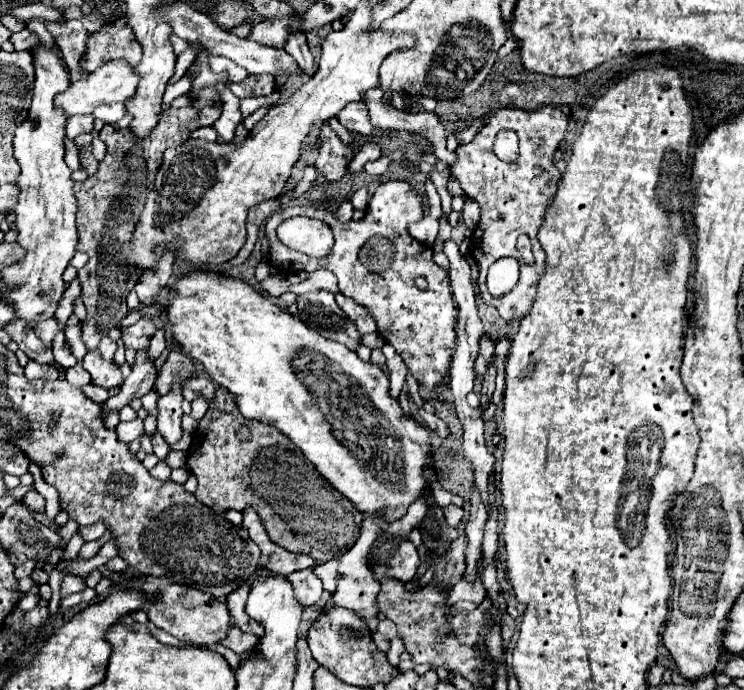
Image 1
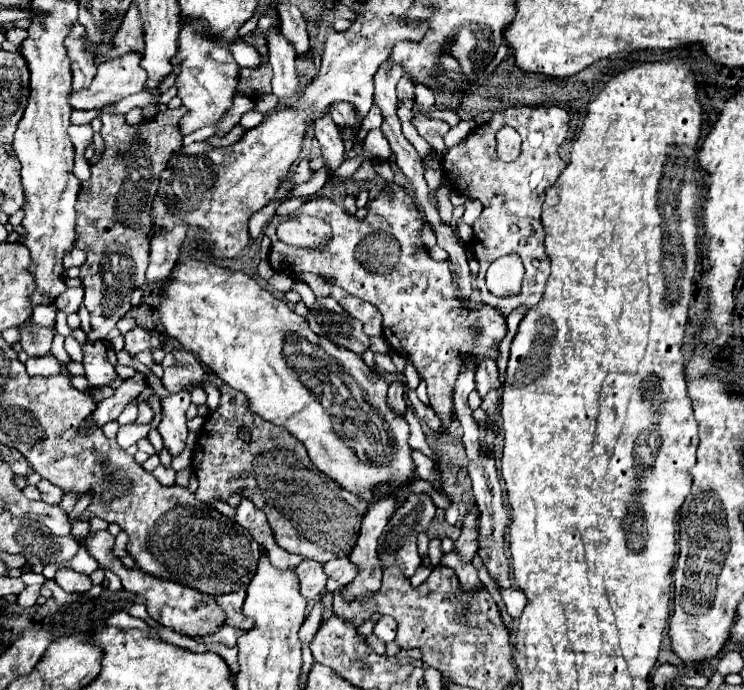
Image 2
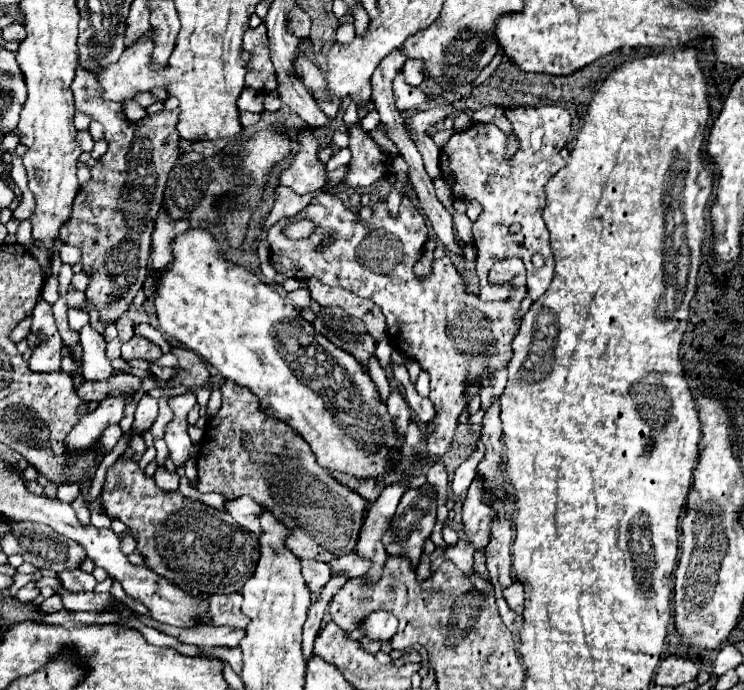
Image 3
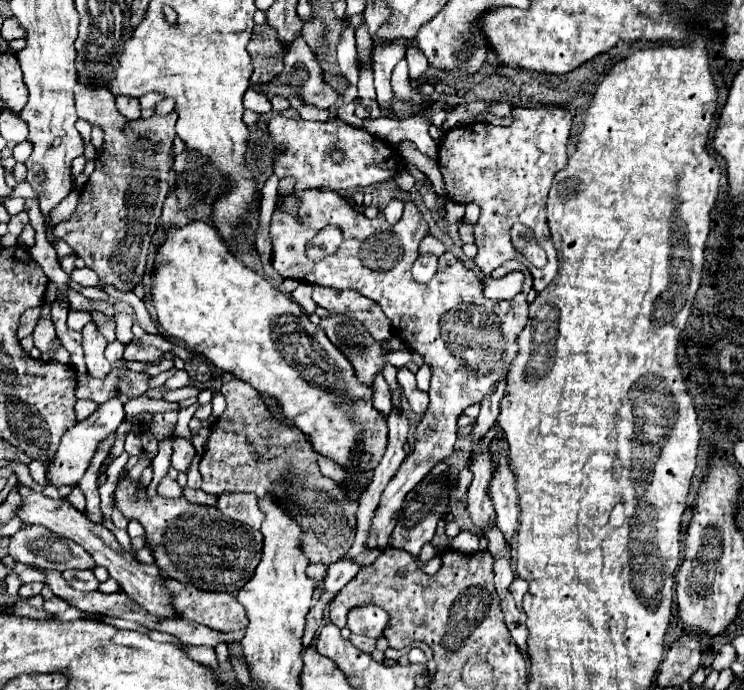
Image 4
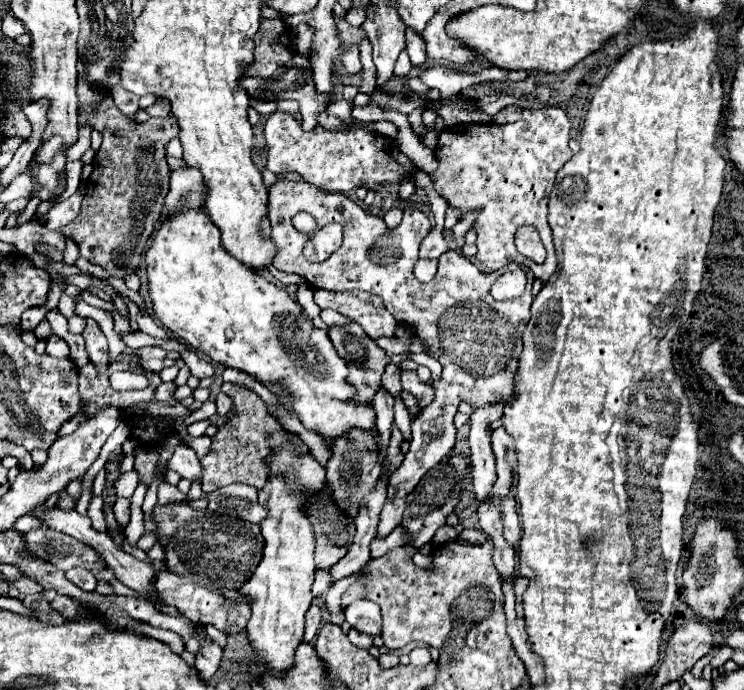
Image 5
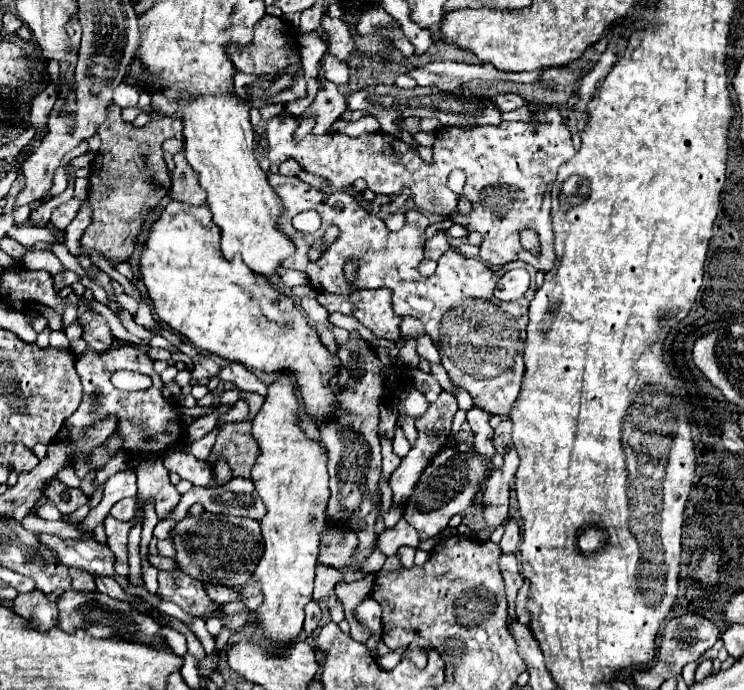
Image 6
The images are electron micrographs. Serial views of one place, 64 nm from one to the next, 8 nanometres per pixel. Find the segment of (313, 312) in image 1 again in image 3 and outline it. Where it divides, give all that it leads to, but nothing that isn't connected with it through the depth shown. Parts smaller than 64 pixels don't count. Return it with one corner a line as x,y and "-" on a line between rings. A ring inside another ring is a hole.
322,308
316,314
314,328
332,344
352,354
368,370
368,362
376,350
376,340
366,332
362,320
348,316
340,308

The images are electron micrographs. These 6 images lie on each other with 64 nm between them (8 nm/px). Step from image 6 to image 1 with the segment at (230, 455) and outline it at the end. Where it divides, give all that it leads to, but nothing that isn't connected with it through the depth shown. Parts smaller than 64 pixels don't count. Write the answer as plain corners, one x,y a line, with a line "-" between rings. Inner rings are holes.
216,388
216,400
210,404
206,416
200,420
198,430
194,432
186,464
198,478
198,490
194,496
202,504
214,512
224,512
228,508
242,512
244,508
252,506
266,524
266,532
272,542
288,552
308,554
318,562
328,562
344,556
344,552
348,552
348,548
352,548
360,536
360,522
364,514
346,496
336,492
336,488
332,488
332,484
328,484
328,480
324,480
304,458
300,448
278,428
240,416
236,398
226,388

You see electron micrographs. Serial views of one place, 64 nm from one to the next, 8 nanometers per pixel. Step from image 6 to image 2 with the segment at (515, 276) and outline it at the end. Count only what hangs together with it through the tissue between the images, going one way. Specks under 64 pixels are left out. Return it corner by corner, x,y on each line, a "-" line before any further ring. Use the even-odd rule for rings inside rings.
518,106
518,108
506,108
494,114
494,118
476,130
472,130
464,140
454,144
446,156
442,158
442,172
444,180
458,190
458,194
466,198
476,198
482,202
484,210
474,222
474,238
472,238
472,250
480,272
476,275
477,287
484,304
500,308
504,314
514,310
516,306
524,304
528,308
536,306
542,298
544,284
548,280
550,272
550,260
544,250
544,226
540,222
540,212
544,204
544,190
556,182
560,172
564,170
566,162
558,156
560,144
566,140
570,128
570,114
560,106
-
500,126
512,126
522,136
522,152
516,162
502,162
496,154
496,132
-
518,224
518,232
510,232
510,226
-
520,238
526,240
524,246
520,246
-
506,254
518,254
524,262
526,274
522,282
520,296
497,297
486,287
485,276
488,266
-
538,258
540,266
534,268
532,260

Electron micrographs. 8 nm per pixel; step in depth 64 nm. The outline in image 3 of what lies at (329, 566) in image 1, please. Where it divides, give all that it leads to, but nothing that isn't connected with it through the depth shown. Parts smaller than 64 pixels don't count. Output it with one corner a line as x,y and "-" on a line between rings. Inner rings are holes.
354,552
344,554
338,560
332,560
328,566
332,570
346,570
350,574
350,578
356,578
356,576
368,572
368,560
362,560
362,556
356,556

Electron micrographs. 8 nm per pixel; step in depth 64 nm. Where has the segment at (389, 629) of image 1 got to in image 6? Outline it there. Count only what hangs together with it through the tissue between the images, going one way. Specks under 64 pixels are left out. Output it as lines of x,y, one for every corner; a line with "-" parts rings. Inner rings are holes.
366,598
355,609
354,614
364,626
368,626
372,632
380,632
382,630
382,618
380,618
380,604
376,604
376,600

